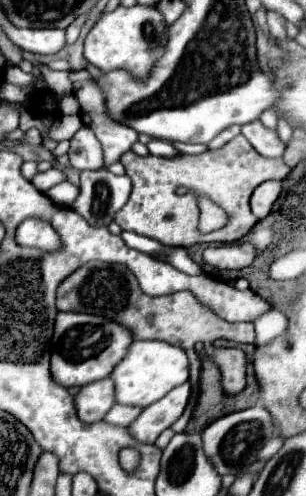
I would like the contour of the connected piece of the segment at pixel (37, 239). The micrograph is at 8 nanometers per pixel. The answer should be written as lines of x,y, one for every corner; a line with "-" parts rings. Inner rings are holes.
30,217
18,225
16,243
20,243
22,247
36,247
48,253
60,251
60,235
56,235
56,229
48,225
48,221
42,221
38,217

